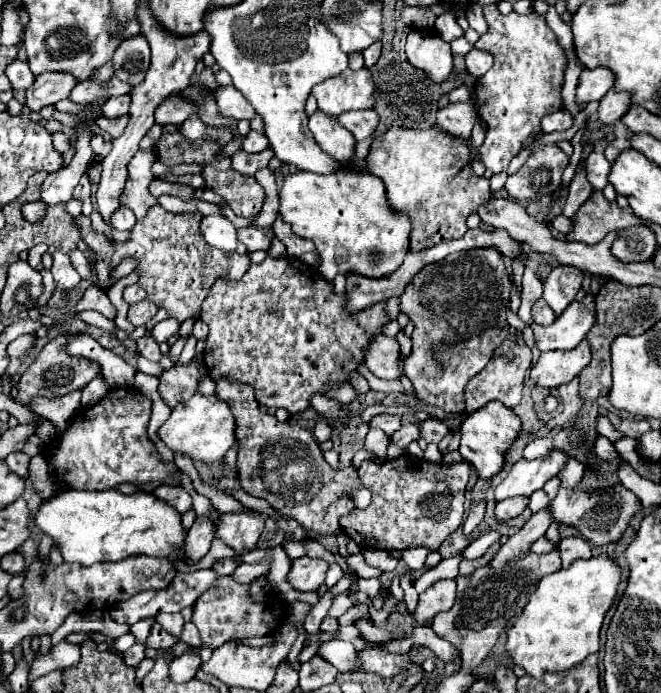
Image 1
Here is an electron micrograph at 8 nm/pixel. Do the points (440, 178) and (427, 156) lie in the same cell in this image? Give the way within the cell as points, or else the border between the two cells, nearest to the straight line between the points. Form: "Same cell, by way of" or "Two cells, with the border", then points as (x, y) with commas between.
Same cell, by way of (430, 170)

